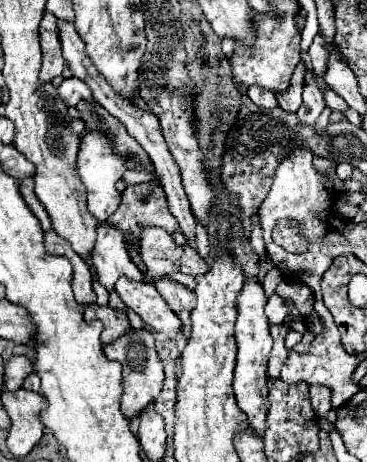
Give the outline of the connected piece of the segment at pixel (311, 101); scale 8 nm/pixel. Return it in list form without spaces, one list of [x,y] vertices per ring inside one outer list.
[[[306,70],[306,76],[304,76],[304,94],[302,94],[302,98],[304,98],[304,104],[300,106],[296,116],[298,116],[302,126],[314,126],[318,116],[324,112],[326,102],[324,102],[322,92],[318,90],[310,70]]]

